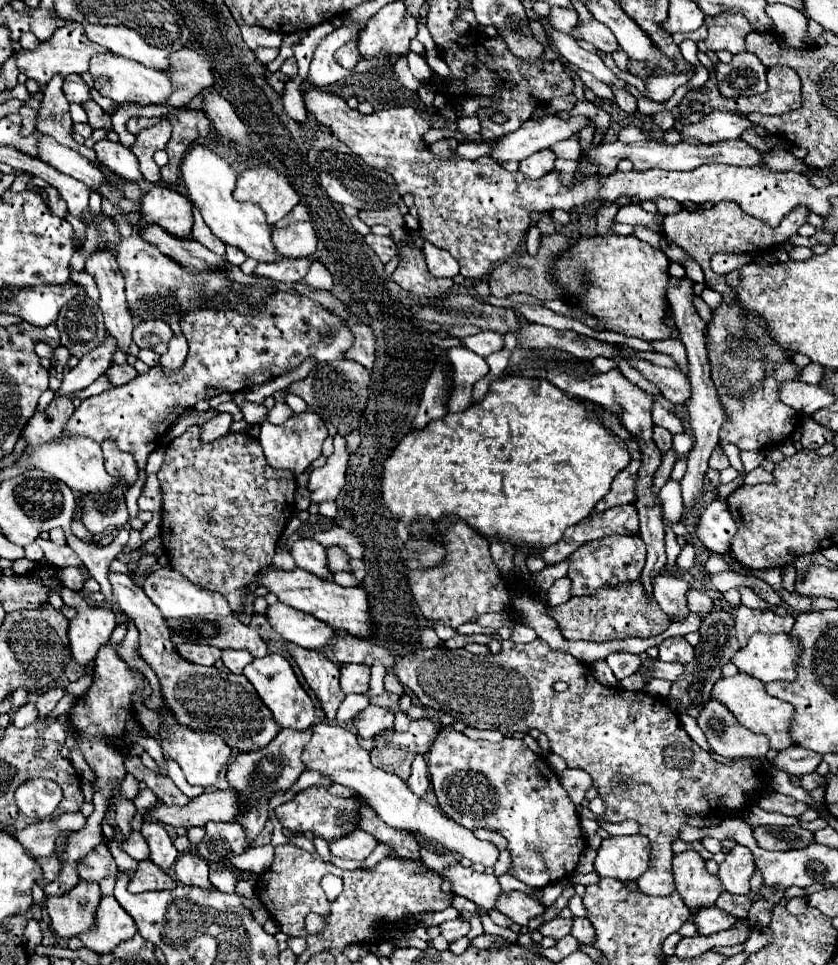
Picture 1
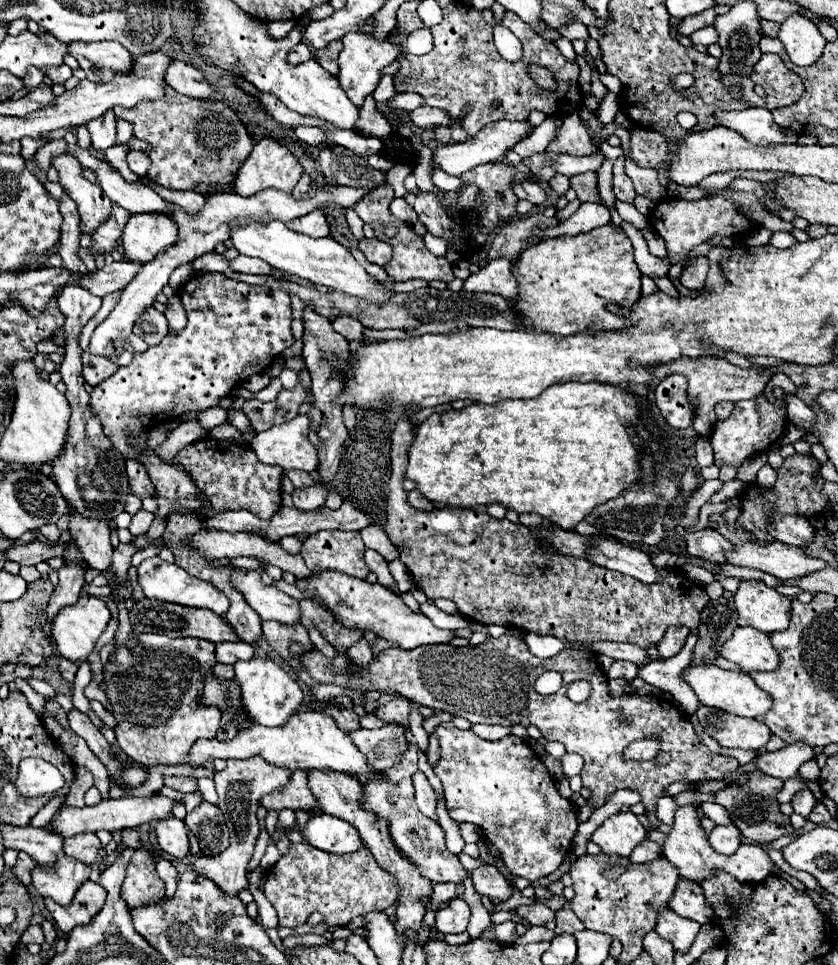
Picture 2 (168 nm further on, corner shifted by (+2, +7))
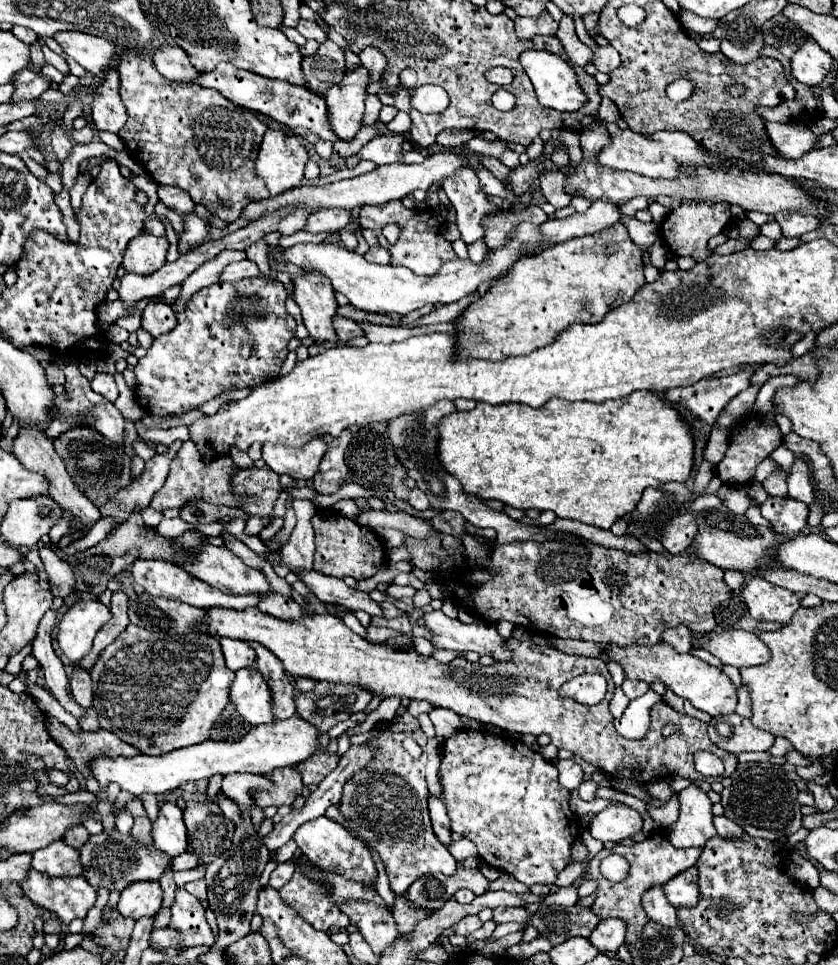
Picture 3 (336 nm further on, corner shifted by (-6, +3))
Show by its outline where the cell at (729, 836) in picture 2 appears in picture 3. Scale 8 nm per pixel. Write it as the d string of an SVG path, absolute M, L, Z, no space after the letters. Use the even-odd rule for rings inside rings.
M715 816L713 818L715 830L719 836L729 836L729 838L739 838L743 834L743 828L739 828L735 822L731 822L727 816Z

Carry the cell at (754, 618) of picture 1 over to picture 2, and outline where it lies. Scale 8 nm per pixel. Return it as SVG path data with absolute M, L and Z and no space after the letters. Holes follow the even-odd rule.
M741 582L735 594L735 608L739 626L753 626L763 632L781 632L789 626L791 600L763 582Z

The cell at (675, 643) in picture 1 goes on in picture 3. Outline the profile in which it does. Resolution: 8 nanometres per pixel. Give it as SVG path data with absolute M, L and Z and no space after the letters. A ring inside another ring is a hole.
M679 624L675 628L667 628L661 638L663 638L663 642L675 646L677 652L689 652L691 650L691 630L683 624Z

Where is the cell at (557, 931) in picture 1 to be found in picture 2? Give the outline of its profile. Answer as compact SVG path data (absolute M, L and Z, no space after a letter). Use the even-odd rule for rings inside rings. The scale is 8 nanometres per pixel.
M541 902L531 904L531 906L519 906L519 908L517 908L517 914L519 914L521 918L529 920L531 926L543 926L543 924L547 924L547 922L553 922L555 916L557 916L555 910L551 910L547 904L541 904Z

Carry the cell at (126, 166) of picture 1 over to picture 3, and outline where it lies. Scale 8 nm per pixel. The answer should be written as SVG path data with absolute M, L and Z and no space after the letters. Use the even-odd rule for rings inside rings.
M109 68L105 80L95 88L91 118L97 130L107 130L113 134L117 134L127 122L127 112L119 98L119 72L115 68Z

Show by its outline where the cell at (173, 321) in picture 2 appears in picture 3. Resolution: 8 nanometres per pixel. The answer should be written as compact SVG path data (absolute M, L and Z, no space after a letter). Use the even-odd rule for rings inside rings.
M225 250L221 252L219 256L215 256L213 260L205 262L201 268L197 268L183 284L181 284L181 294L179 294L179 300L175 302L173 310L175 312L183 312L185 310L185 302L187 298L191 298L195 292L199 292L203 286L211 286L219 280L219 274L221 270L231 264L231 262L239 262L239 260L245 260L247 254L243 250Z

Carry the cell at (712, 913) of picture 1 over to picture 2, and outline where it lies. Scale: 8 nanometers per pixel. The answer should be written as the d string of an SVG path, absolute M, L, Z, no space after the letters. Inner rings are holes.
M679 880L677 892L669 902L669 908L677 912L683 918L691 918L699 924L713 922L713 908L707 904L703 888L699 884L693 884L689 880Z

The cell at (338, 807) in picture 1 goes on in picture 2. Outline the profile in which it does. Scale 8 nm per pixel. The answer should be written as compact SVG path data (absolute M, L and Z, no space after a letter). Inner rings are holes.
M293 772L289 784L285 784L285 788L279 788L277 792L271 792L269 796L265 796L261 800L261 806L267 810L275 810L275 812L281 812L285 808L289 808L293 812L305 810L309 814L319 812L317 798L313 796L313 792L309 788L307 772Z

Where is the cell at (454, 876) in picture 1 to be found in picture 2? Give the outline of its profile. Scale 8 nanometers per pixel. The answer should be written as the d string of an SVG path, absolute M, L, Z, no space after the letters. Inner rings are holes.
M409 744L407 752L401 758L401 764L393 766L391 770L383 770L385 778L383 782L373 782L373 784L363 784L363 794L365 794L365 808L371 812L377 812L379 818L389 820L389 830L391 836L397 844L397 848L413 862L419 866L421 876L429 878L431 882L455 882L455 884L463 884L463 880L467 876L471 876L471 872L465 870L465 866L461 864L461 860L451 854L445 846L445 832L443 828L423 816L415 804L415 796L413 796L413 782L411 776L417 770L417 748Z

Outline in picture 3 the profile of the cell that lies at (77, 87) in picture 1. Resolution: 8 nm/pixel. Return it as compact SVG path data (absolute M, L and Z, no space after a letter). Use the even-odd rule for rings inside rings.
M23 68L13 76L13 86L15 86L15 92L13 92L11 102L37 100L51 86L51 80L43 74L35 74L35 72Z

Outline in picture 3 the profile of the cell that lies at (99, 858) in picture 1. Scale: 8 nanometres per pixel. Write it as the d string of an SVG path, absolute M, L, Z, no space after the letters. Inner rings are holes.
M75 824L75 826L65 834L65 842L67 842L69 846L73 846L75 850L79 850L81 844L83 844L87 838L89 838L89 832L83 828L83 824Z

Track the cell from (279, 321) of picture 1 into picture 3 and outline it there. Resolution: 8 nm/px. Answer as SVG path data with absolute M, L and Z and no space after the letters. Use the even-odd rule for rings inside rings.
M265 274L239 282L219 282L193 294L189 304L185 304L185 312L177 314L177 326L171 332L155 338L147 354L135 366L135 396L143 410L157 416L183 414L225 390L257 386L265 380L277 378L289 352L287 342L295 336L297 328L293 316L285 308L285 298L287 294L283 284L267 278Z

